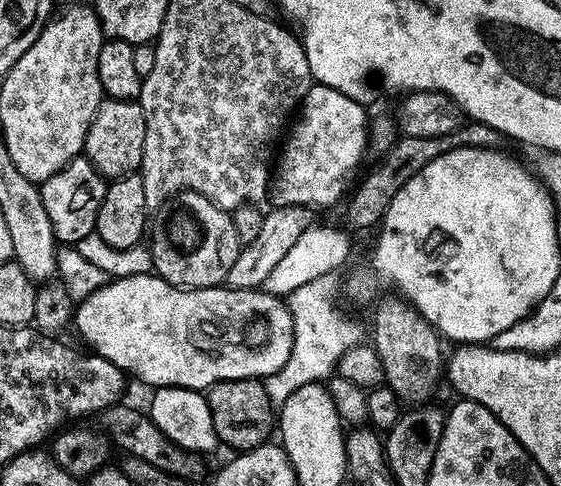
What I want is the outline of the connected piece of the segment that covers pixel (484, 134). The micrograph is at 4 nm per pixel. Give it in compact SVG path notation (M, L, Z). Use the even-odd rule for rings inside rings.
M473 120L459 125L457 130L448 132L444 136L402 136L391 142L382 158L370 170L370 175L358 186L354 195L349 195L350 207L346 210L346 218L358 230L366 230L369 226L377 227L381 223L384 212L388 212L388 204L392 204L396 192L424 168L424 164L432 164L436 156L444 156L444 152L452 152L461 146L489 146L501 147L504 136L496 128L488 128L482 122ZM467 125L467 126L466 126Z

